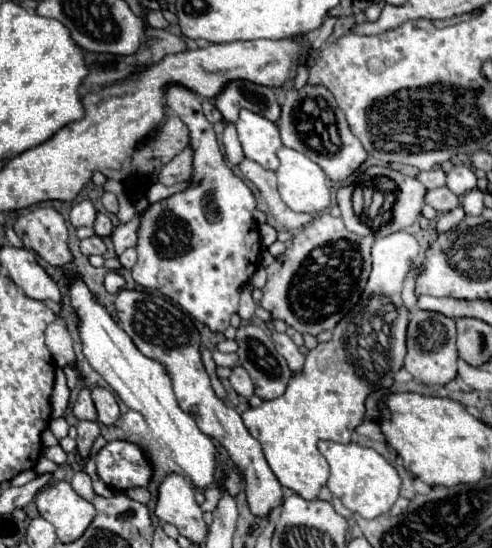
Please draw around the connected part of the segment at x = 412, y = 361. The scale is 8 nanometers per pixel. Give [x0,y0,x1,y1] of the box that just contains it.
[404,310,458,386]

